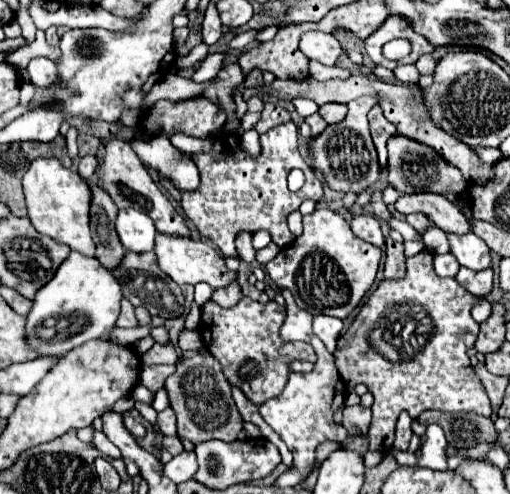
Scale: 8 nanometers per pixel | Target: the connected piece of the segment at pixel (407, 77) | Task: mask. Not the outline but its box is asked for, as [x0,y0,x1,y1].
[394,65,420,85]

